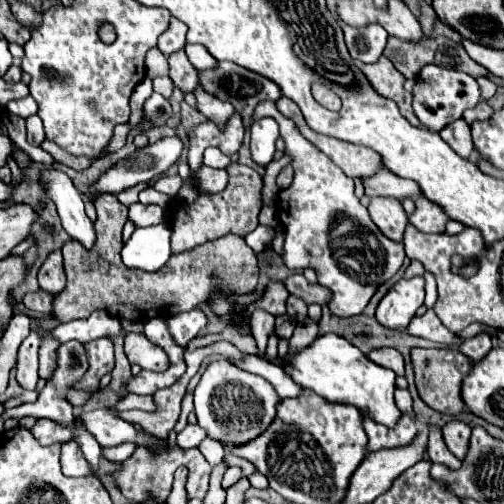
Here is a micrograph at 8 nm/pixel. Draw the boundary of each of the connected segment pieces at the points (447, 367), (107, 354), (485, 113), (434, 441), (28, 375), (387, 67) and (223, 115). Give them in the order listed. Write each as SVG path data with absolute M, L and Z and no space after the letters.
M413 348L411 350L411 362L413 362L413 370L415 370L415 384L419 390L421 400L435 408L437 412L449 414L449 416L457 416L463 412L465 402L461 398L461 384L465 378L465 372L469 372L473 368L473 362L469 356L461 354L455 348L443 348L443 350L425 350L425 348Z
M99 338L87 342L85 348L89 350L89 370L83 378L75 384L77 390L89 390L91 396L101 389L100 380L115 367L113 342L109 338Z
M481 100L475 108L465 110L463 118L467 120L467 124L471 124L471 122L475 122L475 120L485 120L485 118L491 118L491 114L493 114L493 108L489 108L489 104L487 104L485 100Z
M429 424L427 454L429 454L429 460L431 460L431 462L439 462L439 464L445 464L445 466L449 466L449 468L461 466L461 460L455 458L455 456L449 452L449 448L447 448L445 442L443 442L441 428L435 426L435 424Z
M31 332L17 354L17 380L26 390L35 390L39 380L39 346L43 342L43 336L39 332Z
M381 56L381 58L379 58L377 62L373 62L373 64L361 64L361 62L355 62L355 64L357 64L359 70L367 76L367 80L371 82L371 86L375 88L375 92L377 92L379 96L393 100L393 102L399 106L401 114L403 114L413 126L425 128L425 126L421 124L421 120L415 116L415 112L413 112L413 106L411 106L411 104L413 104L413 94L403 88L405 76L403 76L385 56Z
M197 86L193 94L195 94L195 100L197 100L197 110L203 116L207 116L211 122L215 122L217 126L223 126L227 122L227 118L235 112L229 102L223 102L219 98L215 98L203 86Z

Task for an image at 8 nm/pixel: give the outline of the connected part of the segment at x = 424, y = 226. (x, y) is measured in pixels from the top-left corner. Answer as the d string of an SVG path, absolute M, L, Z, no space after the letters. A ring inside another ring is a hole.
M421 196L415 202L411 198L407 198L401 204L403 204L405 212L409 214L409 222L417 230L421 230L421 232L445 232L445 224L449 222L449 216L435 202ZM415 204L417 204L417 210L415 210Z

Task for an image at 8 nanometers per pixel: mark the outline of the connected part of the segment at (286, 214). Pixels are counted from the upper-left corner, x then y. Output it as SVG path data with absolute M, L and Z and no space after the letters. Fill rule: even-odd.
M260 102L251 116L251 122L263 117L277 120L281 138L285 140L285 154L291 156L295 170L289 188L279 192L279 220L285 226L283 262L291 271L313 268L319 284L333 292L329 308L337 316L361 314L375 290L387 282L403 264L403 242L389 240L369 218L367 208L353 192L353 180L347 178L337 166L317 150L299 128L285 118L275 102Z

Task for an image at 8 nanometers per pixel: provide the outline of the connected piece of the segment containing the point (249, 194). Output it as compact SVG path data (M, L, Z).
M233 162L227 166L227 174L229 174L229 182L223 192L201 194L193 204L185 204L183 200L173 198L169 206L169 224L173 230L171 248L175 254L183 250L191 250L199 244L211 242L231 232L239 236L247 236L253 228L257 228L257 216L261 210L261 186L263 186L259 172L239 162Z

